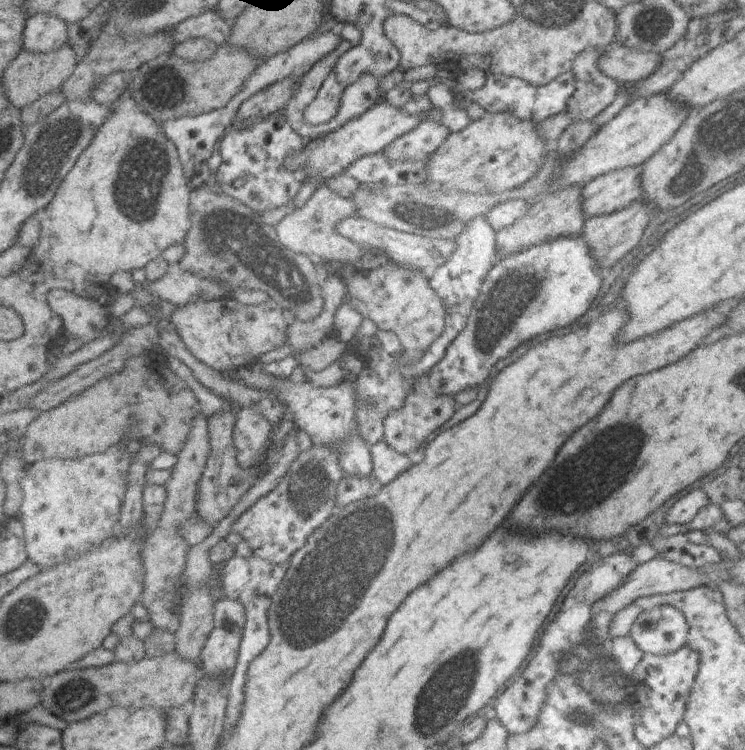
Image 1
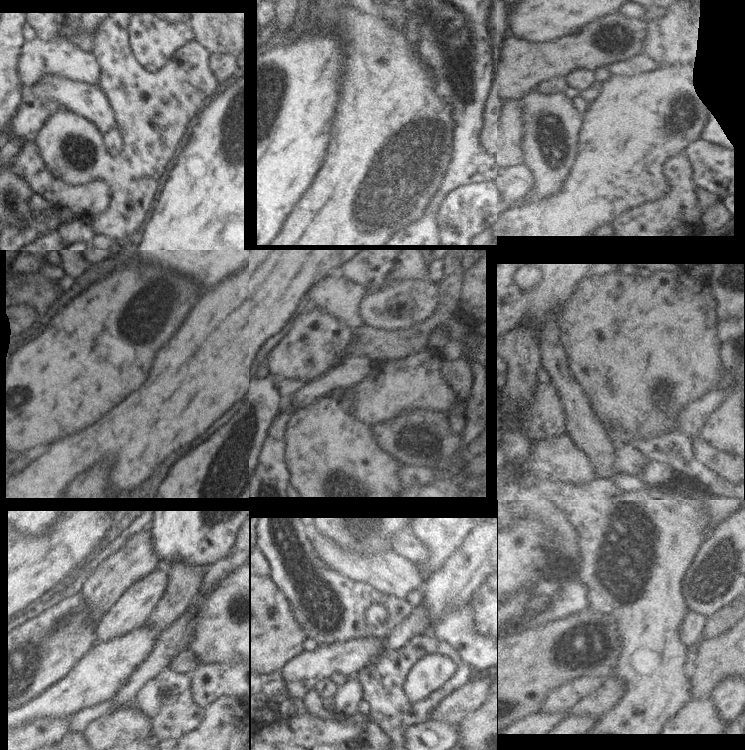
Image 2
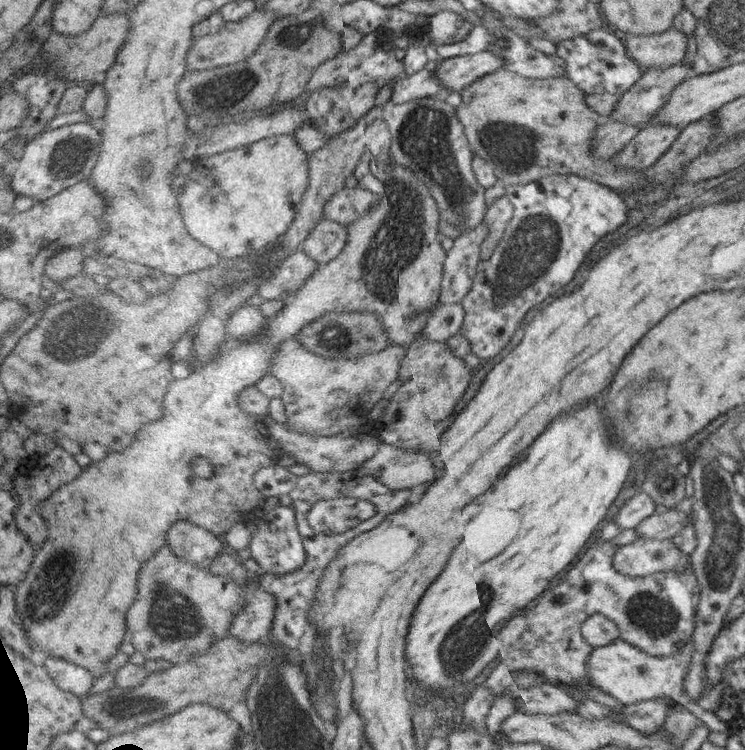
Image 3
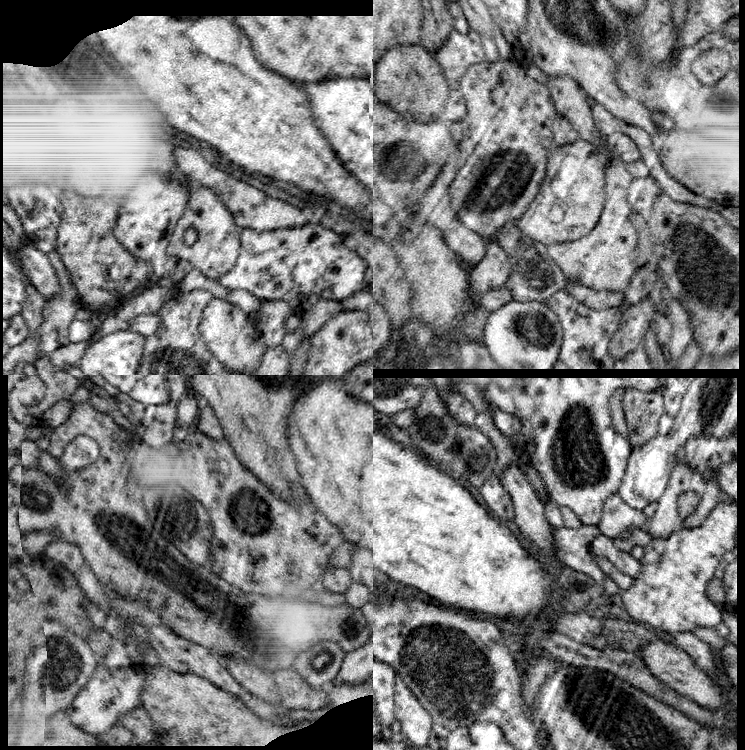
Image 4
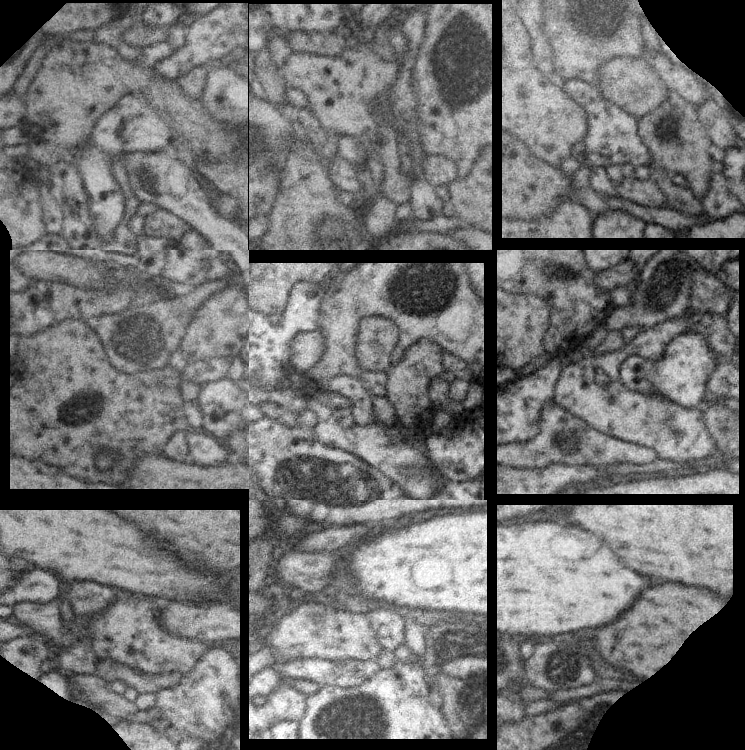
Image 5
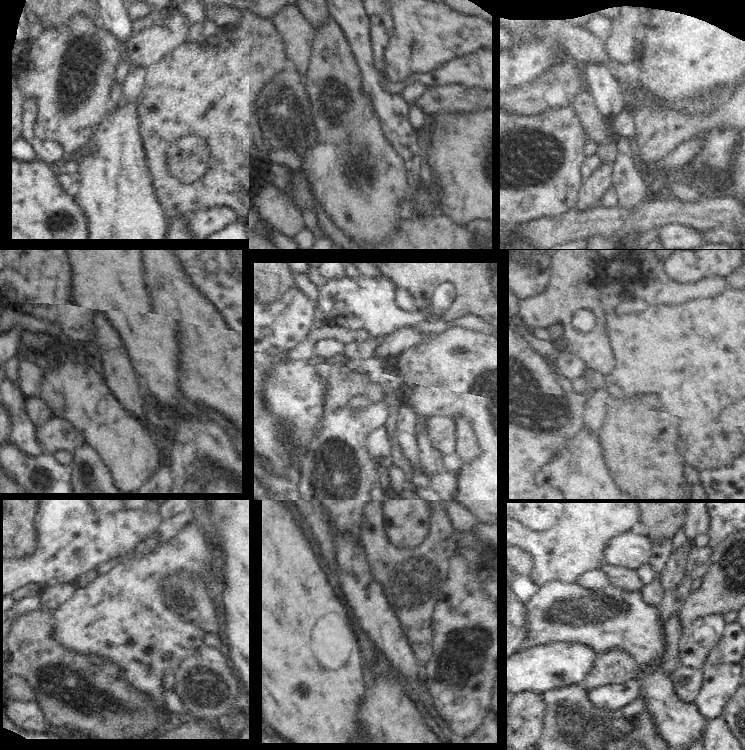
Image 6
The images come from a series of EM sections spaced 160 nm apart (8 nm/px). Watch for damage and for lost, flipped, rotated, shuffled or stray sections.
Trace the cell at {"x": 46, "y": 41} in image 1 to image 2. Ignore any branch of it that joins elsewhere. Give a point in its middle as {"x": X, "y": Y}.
{"x": 729, "y": 694}

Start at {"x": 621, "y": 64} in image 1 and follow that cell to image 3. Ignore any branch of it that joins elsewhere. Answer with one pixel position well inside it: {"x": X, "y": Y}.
{"x": 661, "y": 52}

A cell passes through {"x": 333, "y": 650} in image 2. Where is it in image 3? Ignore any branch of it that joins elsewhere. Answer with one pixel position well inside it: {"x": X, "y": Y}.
{"x": 456, "y": 74}

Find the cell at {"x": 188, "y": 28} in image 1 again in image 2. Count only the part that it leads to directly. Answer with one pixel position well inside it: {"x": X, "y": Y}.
{"x": 528, "y": 729}

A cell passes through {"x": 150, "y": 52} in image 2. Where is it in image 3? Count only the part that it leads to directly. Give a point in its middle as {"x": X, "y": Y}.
{"x": 547, "y": 700}

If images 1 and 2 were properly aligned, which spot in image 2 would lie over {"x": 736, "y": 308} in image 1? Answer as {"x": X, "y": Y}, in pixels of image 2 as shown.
{"x": 51, "y": 458}

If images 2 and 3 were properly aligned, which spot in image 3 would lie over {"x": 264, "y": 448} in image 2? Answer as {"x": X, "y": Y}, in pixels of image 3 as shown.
{"x": 471, "y": 282}

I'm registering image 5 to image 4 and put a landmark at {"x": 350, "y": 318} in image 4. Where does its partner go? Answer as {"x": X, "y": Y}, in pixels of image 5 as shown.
{"x": 415, "y": 427}

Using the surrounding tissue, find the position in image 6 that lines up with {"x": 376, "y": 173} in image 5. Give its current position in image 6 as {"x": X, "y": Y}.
{"x": 573, "y": 301}

